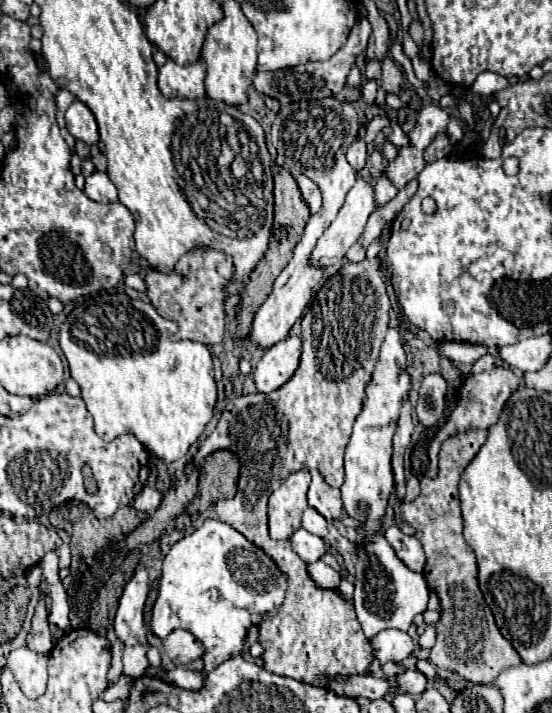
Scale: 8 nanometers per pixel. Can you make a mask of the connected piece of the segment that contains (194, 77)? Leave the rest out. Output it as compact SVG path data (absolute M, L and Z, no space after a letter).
M168 59L160 67L158 87L162 95L170 99L198 99L204 97L204 79L206 79L204 61L178 65L172 59Z

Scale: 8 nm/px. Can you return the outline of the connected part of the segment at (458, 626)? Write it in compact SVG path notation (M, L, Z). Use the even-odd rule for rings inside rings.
M474 429L452 437L440 449L438 479L420 478L420 495L400 505L402 521L416 529L416 539L426 553L424 579L440 599L440 621L436 623L436 645L430 651L430 663L460 675L472 683L494 683L496 677L522 659L516 649L502 637L478 587L478 565L470 545L462 537L462 515L458 499L458 481L462 471L480 451L486 441L486 431Z

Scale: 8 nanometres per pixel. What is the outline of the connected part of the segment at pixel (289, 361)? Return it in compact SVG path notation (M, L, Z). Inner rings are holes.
M288 337L284 341L278 341L274 347L264 351L264 357L252 371L256 389L260 393L276 391L294 375L298 363L300 363L300 337Z

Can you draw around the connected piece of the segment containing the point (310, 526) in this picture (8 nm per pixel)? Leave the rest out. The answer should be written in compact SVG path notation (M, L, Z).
M308 507L304 513L302 513L302 527L314 535L320 535L320 537L326 537L328 535L328 523L326 519L312 507Z

